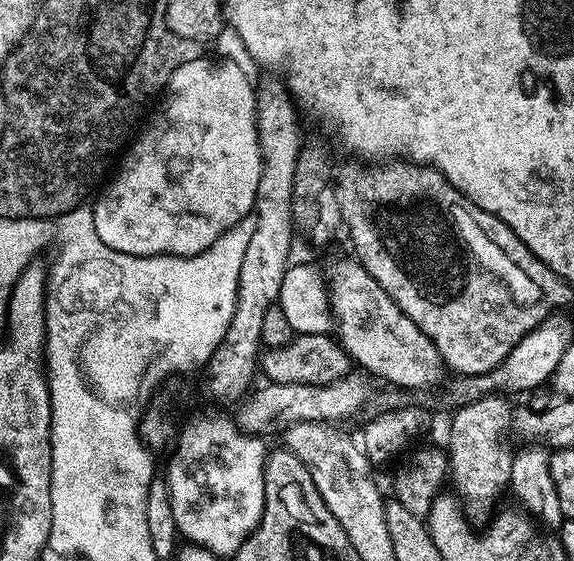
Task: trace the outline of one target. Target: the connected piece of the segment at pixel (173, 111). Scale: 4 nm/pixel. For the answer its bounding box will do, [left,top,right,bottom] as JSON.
[91,55,263,257]

